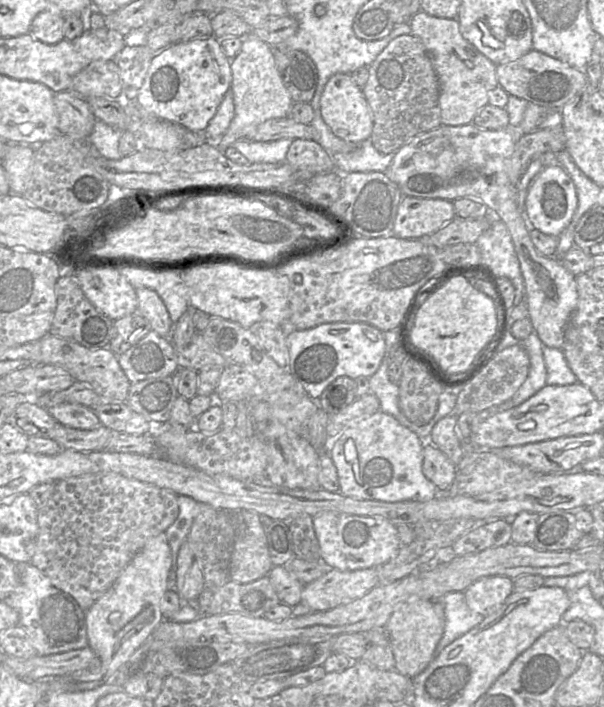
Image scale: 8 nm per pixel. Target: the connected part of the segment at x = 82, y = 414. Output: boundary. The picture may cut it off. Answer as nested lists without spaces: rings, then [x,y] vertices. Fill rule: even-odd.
[[[61,403],[46,410],[57,423],[69,428],[94,430],[101,425],[94,410],[80,404]]]

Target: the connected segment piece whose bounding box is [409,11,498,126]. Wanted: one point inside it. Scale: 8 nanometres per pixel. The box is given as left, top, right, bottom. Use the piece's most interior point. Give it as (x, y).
(466, 76)

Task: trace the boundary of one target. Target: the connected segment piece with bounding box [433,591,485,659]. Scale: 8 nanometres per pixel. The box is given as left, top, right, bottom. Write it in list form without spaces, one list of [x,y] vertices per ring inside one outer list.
[[[449,592],[442,597],[441,602],[444,608],[445,625],[433,659],[447,645],[480,624],[485,618],[468,607],[464,592]]]

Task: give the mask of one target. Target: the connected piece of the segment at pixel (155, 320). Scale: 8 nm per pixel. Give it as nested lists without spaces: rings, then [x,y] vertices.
[[[148,288],[136,289],[136,295],[138,299],[137,312],[149,322],[151,331],[169,338],[173,322],[159,295]]]

